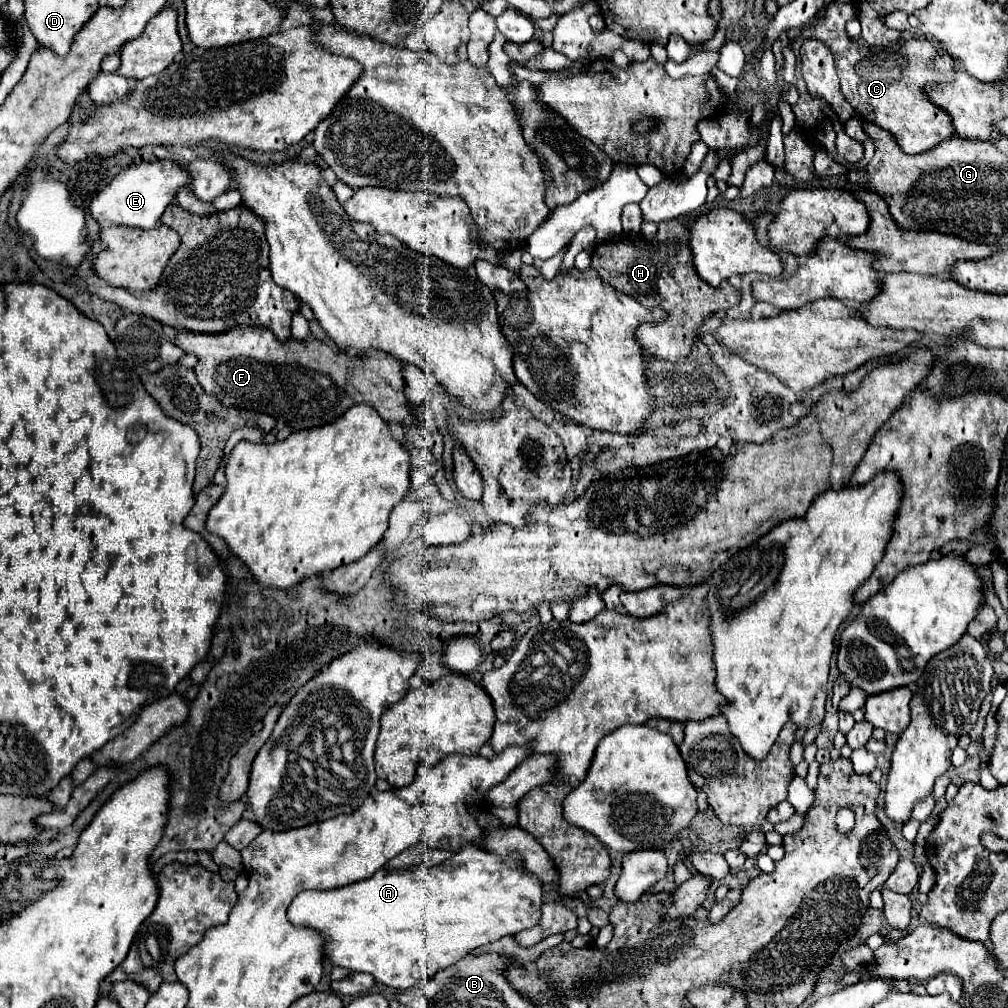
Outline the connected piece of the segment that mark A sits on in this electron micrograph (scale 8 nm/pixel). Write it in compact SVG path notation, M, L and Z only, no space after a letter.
M469 843L437 867L403 867L403 871L379 869L371 879L355 881L353 885L327 891L301 891L291 901L287 917L295 927L315 929L325 939L323 955L331 965L345 967L351 973L369 973L383 985L407 989L433 977L439 969L457 963L485 943L537 925L541 917L541 903L541 881L527 873L515 855L497 857L483 851L475 843Z

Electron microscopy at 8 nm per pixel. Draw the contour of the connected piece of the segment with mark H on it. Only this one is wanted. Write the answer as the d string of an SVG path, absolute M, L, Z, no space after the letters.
M681 221L661 223L657 235L649 241L635 235L627 241L601 243L591 255L591 267L599 273L601 281L617 291L623 291L625 295L635 297L643 307L661 307L667 311L667 319L663 323L637 329L637 339L653 357L671 363L687 361L693 355L693 347L701 339L697 337L697 329L703 325L703 319L741 301L741 291L735 287L715 289L695 273L693 253L689 247L689 229Z

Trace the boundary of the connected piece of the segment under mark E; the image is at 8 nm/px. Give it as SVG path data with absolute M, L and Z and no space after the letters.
M153 161L139 163L123 169L115 179L93 197L89 211L99 225L123 225L153 229L159 225L159 219L165 207L175 199L175 191L189 185L189 175L183 171L183 165L177 161Z

